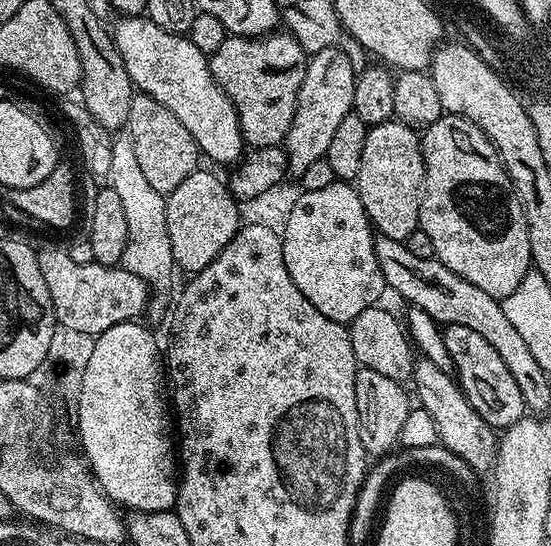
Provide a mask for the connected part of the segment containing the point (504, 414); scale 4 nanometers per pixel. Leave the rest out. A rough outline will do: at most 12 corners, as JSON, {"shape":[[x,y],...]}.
{"shape":[[446,327],[454,377],[493,428],[525,416],[497,348],[473,328]]}

